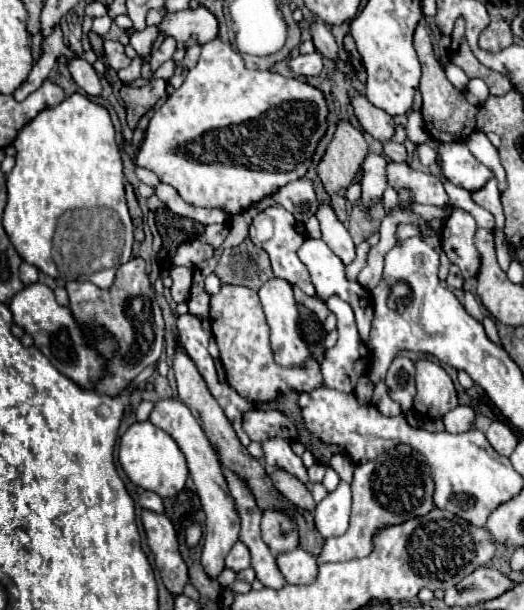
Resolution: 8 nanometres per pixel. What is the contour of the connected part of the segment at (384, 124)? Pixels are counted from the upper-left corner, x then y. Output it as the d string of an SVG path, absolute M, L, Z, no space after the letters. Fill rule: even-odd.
M349 90L349 100L351 100L351 106L355 110L355 116L361 124L361 128L365 132L369 132L373 138L377 138L379 142L387 142L393 138L395 134L395 124L393 124L393 118L381 110L381 108L375 108L373 104L369 104L369 100L357 92L357 90Z

